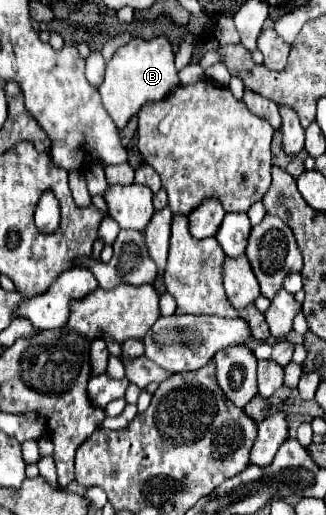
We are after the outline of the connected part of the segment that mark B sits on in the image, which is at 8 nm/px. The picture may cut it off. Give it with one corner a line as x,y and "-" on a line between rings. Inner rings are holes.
157,36
151,40
131,38
131,42
121,46
115,52
115,56
107,62
105,80
99,86
99,94
101,94
103,108
113,118
115,126
125,128
129,118
133,114
137,114
145,102
163,100
177,86
179,86
179,78
177,78
177,70
173,66
173,50
171,50
167,38
163,38
163,36

